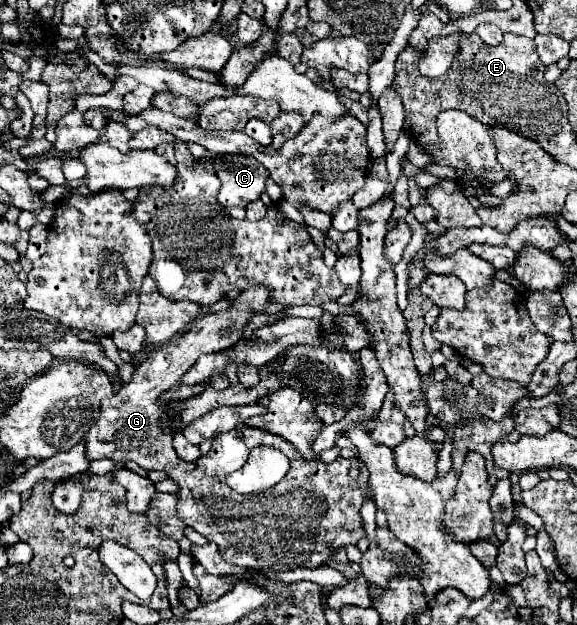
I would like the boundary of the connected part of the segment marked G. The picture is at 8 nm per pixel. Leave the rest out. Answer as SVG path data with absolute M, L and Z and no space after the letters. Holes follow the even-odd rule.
M251 287L233 301L231 309L199 317L187 333L175 335L171 343L151 351L135 369L131 383L123 385L113 397L103 399L99 417L85 437L87 457L91 461L109 457L121 463L135 461L147 471L165 471L167 477L179 485L179 519L205 535L207 541L217 543L219 553L227 563L263 571L291 571L297 567L317 569L325 565L337 549L357 545L357 541L365 535L359 515L365 495L357 487L357 481L349 479L349 469L353 465L359 467L359 461L337 457L333 463L323 463L319 459L311 459L311 463L307 463L307 459L303 459L289 441L243 423L235 431L217 435L205 457L199 457L195 463L183 463L171 445L171 431L167 431L167 407L161 403L161 395L179 383L201 355L233 347L239 341L239 331L243 331L255 313L277 315L283 309L285 307L267 303L267 291L263 291L263 287ZM261 443L283 451L291 459L291 467L295 467L295 471L307 471L307 483L303 483L303 487L307 487L307 491L315 491L315 495L323 495L323 515L319 515L319 519L307 519L307 515L303 515L303 507L299 507L299 499L295 499L295 487L291 487L291 483L283 483L283 487L275 485L263 495L239 495L225 483L225 477L239 469L249 451Z

